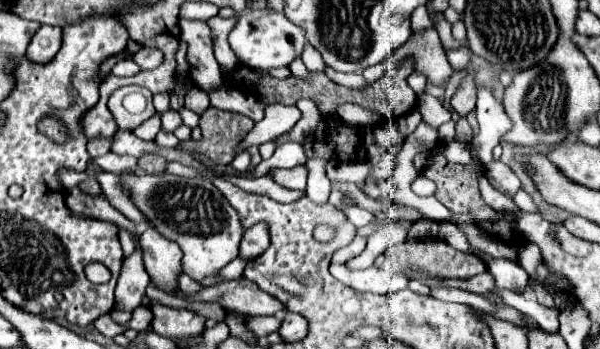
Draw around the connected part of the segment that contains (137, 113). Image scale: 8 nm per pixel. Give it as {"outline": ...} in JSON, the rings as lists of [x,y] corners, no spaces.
{"outline":[[[139,85],[121,87],[109,97],[109,111],[115,113],[119,129],[135,129],[155,113],[151,91]]]}

